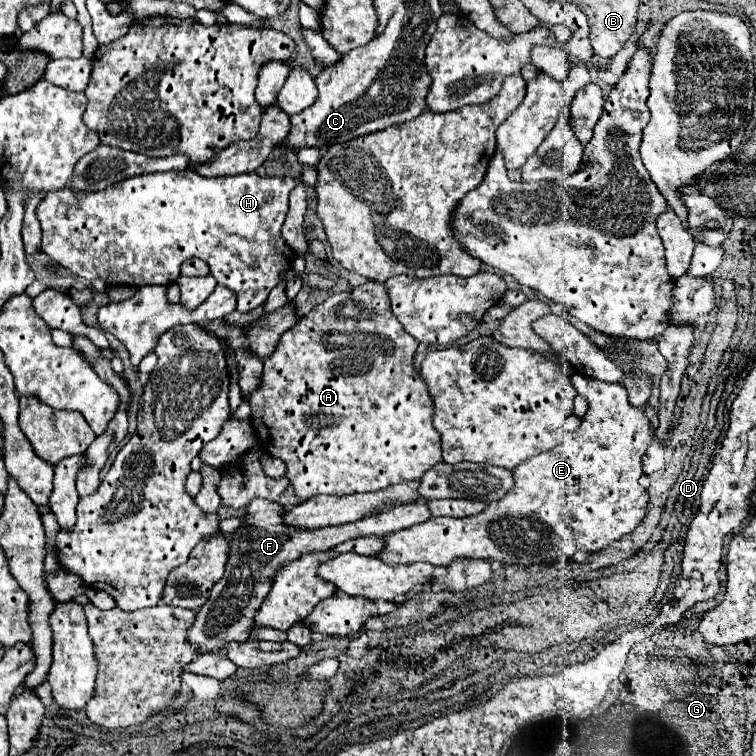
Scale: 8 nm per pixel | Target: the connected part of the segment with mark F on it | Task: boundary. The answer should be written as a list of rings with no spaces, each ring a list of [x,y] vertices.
[[[253,500],[247,506],[245,516],[241,518],[243,524],[229,538],[229,556],[225,564],[225,574],[213,586],[217,588],[217,596],[213,600],[207,600],[205,606],[197,612],[195,626],[189,632],[191,644],[195,644],[201,652],[223,650],[223,644],[231,640],[247,640],[249,630],[255,624],[255,614],[259,612],[263,598],[267,598],[267,594],[271,592],[271,586],[279,568],[285,568],[287,564],[299,560],[307,552],[331,550],[353,538],[385,536],[401,528],[427,522],[429,508],[423,502],[415,502],[415,504],[405,504],[399,508],[389,508],[389,510],[365,516],[363,520],[357,520],[357,522],[313,528],[313,530],[291,528],[283,522],[283,516],[285,516],[285,510],[277,502]]]

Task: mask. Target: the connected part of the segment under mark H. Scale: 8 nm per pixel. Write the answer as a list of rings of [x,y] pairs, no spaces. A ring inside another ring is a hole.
[[[181,170],[181,172],[157,172],[157,174],[141,174],[141,176],[133,176],[133,178],[127,178],[123,182],[117,182],[109,188],[105,188],[103,192],[75,192],[71,188],[63,188],[63,190],[57,190],[57,192],[47,192],[47,196],[39,202],[37,206],[37,218],[41,222],[41,228],[43,228],[43,242],[41,242],[41,250],[51,258],[55,260],[57,264],[65,266],[67,270],[71,270],[73,274],[93,282],[95,278],[101,278],[105,280],[107,284],[131,284],[131,286],[147,286],[147,284],[173,284],[179,276],[179,270],[181,270],[181,264],[195,256],[195,258],[201,258],[209,264],[211,268],[211,274],[215,276],[215,280],[219,284],[225,284],[227,288],[231,288],[237,296],[237,310],[239,312],[249,312],[253,308],[257,308],[261,302],[267,300],[271,288],[275,288],[275,284],[279,284],[281,280],[281,272],[291,266],[291,260],[293,260],[293,250],[283,242],[281,238],[281,226],[287,218],[287,212],[289,212],[289,192],[297,186],[297,180],[291,178],[291,176],[259,176],[257,172],[251,172],[251,174],[241,174],[241,176],[231,176],[231,178],[203,178],[199,176],[195,170]]]

